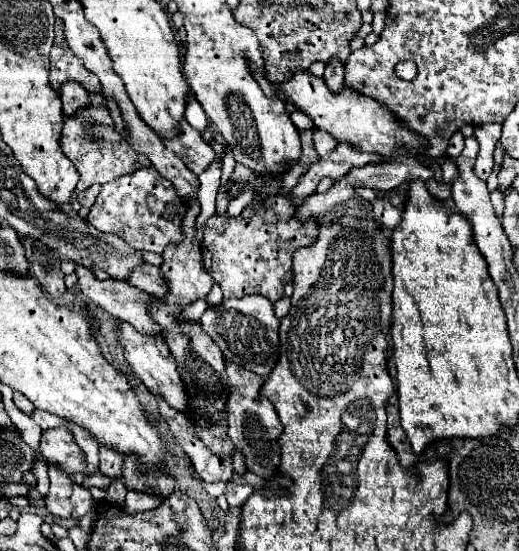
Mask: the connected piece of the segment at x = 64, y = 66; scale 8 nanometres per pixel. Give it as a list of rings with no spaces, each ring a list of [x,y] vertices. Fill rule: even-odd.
[[[61,18],[55,20],[55,42],[53,42],[53,48],[51,48],[51,54],[49,54],[49,84],[53,86],[55,92],[61,90],[61,86],[69,80],[75,80],[79,82],[87,92],[91,94],[99,94],[103,88],[99,84],[99,78],[89,72],[83,64],[83,60],[79,60],[71,48],[67,46],[65,42],[65,24]]]

